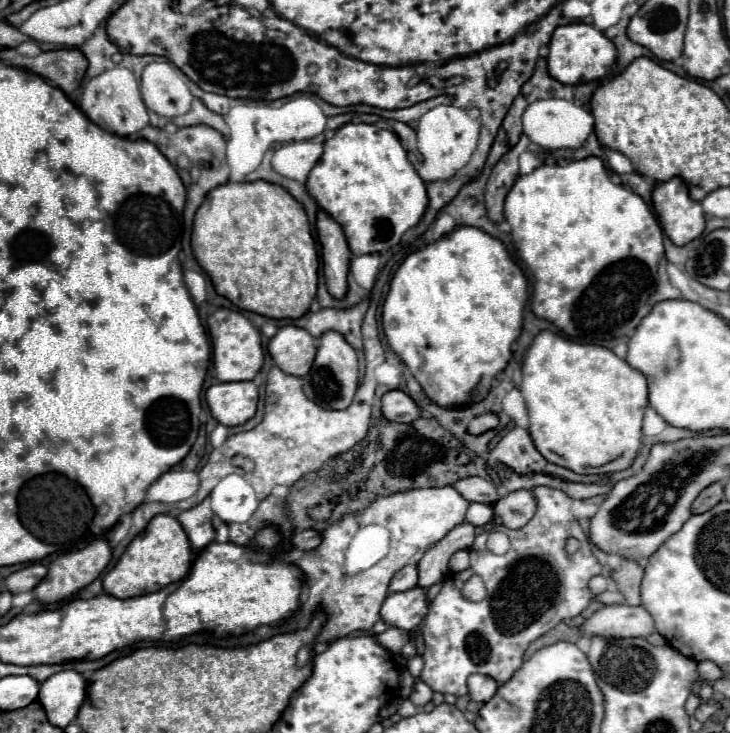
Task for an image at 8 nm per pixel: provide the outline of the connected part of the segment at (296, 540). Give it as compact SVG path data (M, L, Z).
M315 529L301 531L301 533L297 533L297 535L293 537L293 547L303 549L303 551L311 551L311 549L315 549L319 543L321 543L321 533L315 531Z

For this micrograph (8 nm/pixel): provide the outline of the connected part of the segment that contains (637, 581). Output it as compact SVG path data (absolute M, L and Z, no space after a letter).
M623 561L623 565L613 571L613 581L617 589L625 595L627 605L639 605L639 587L643 581L643 567L639 567L635 561Z

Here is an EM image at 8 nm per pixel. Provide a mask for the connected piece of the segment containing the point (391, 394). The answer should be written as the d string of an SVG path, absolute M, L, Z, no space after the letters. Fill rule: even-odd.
M395 389L395 391L387 391L381 397L381 413L389 421L411 423L419 417L419 407L407 393Z

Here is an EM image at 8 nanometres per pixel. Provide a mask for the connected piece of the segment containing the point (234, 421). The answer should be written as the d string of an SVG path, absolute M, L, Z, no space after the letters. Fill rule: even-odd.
M253 381L217 383L205 393L211 415L225 427L243 425L257 411L257 385Z

